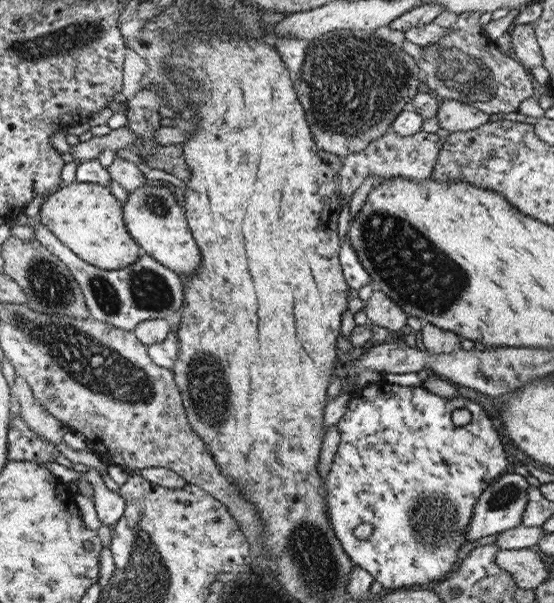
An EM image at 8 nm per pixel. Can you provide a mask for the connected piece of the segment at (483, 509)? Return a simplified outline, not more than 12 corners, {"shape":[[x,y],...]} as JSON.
{"shape":[[505,473],[481,493],[467,541],[518,527],[529,483]]}

